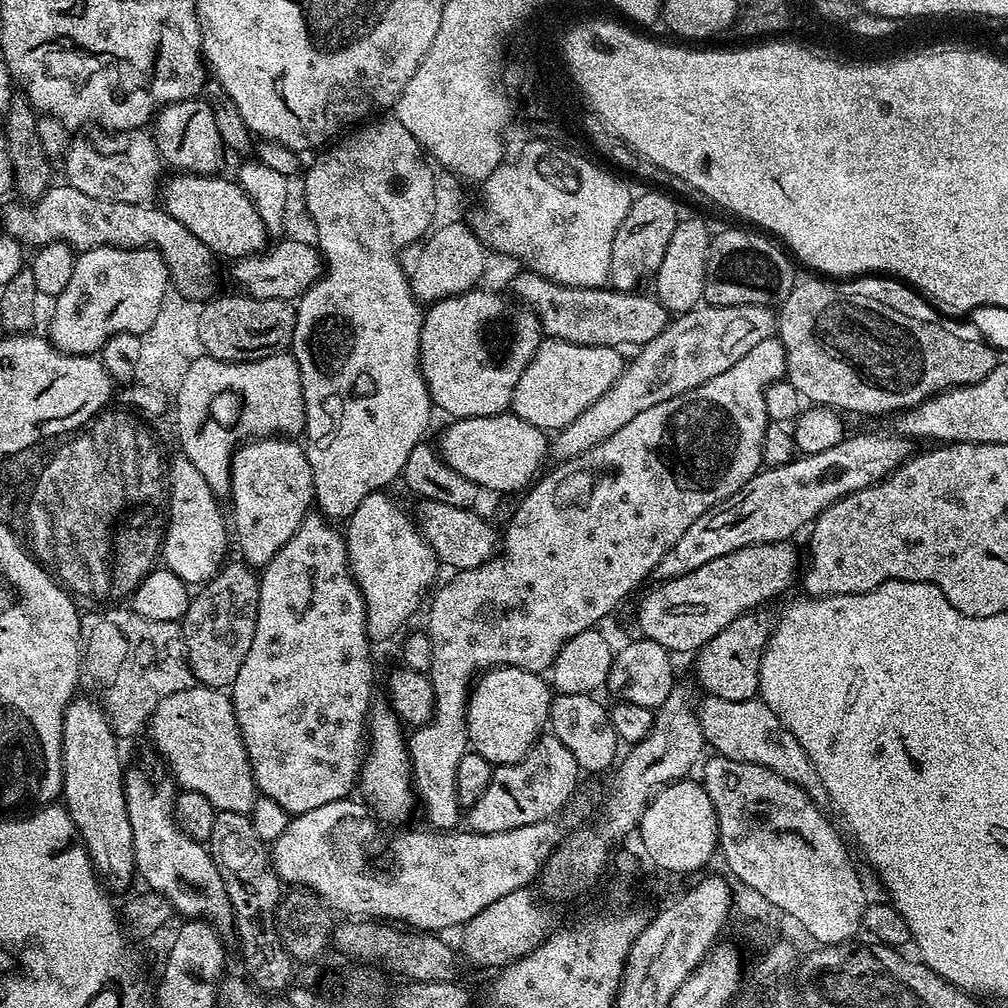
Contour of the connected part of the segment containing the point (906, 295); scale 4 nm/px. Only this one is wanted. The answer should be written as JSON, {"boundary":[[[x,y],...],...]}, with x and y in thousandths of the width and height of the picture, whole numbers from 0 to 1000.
{"boundary":[[[825,276],[810,277],[813,278],[795,277],[772,306],[772,335],[780,347],[780,363],[782,364],[780,377],[803,402],[828,405],[837,411],[851,409],[855,413],[877,413],[880,409],[892,411],[899,405],[910,405],[916,397],[922,397],[924,393],[938,389],[939,385],[953,385],[956,381],[968,381],[978,376],[988,366],[990,349],[987,345],[968,331],[960,333],[956,325],[940,325],[939,315],[941,314],[930,309],[916,293],[910,292],[892,277],[845,276],[840,280],[830,280]]]}

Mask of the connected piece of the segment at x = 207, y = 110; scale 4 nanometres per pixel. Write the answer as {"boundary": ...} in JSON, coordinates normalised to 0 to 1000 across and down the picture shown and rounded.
{"boundary":[[[202,97],[178,99],[159,108],[153,116],[153,134],[159,150],[159,158],[171,169],[192,171],[196,175],[208,175],[219,170],[218,162],[224,156],[224,144],[216,131],[216,121],[209,102]]]}

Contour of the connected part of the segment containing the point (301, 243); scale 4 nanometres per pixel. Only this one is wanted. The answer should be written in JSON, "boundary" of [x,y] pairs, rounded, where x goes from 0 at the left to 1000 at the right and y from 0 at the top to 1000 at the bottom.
{"boundary":[[[278,238],[255,250],[253,254],[241,254],[229,263],[230,274],[241,289],[261,298],[297,299],[319,273],[319,254],[313,241],[302,238]]]}

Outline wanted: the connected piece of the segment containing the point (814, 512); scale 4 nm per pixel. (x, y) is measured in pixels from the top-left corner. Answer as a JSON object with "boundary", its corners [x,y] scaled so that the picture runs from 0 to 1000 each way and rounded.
{"boundary":[[[857,429],[851,433],[842,432],[831,438],[831,442],[815,446],[815,450],[787,454],[784,459],[771,464],[759,463],[745,472],[727,492],[700,506],[700,510],[696,510],[696,514],[692,514],[692,518],[688,518],[688,522],[669,538],[669,542],[665,542],[661,554],[653,558],[650,574],[658,577],[685,569],[700,562],[700,558],[708,558],[708,554],[736,546],[736,542],[785,537],[786,531],[797,520],[798,523],[805,521],[827,497],[873,479],[887,465],[898,460],[906,448],[907,440],[902,434]]]}

